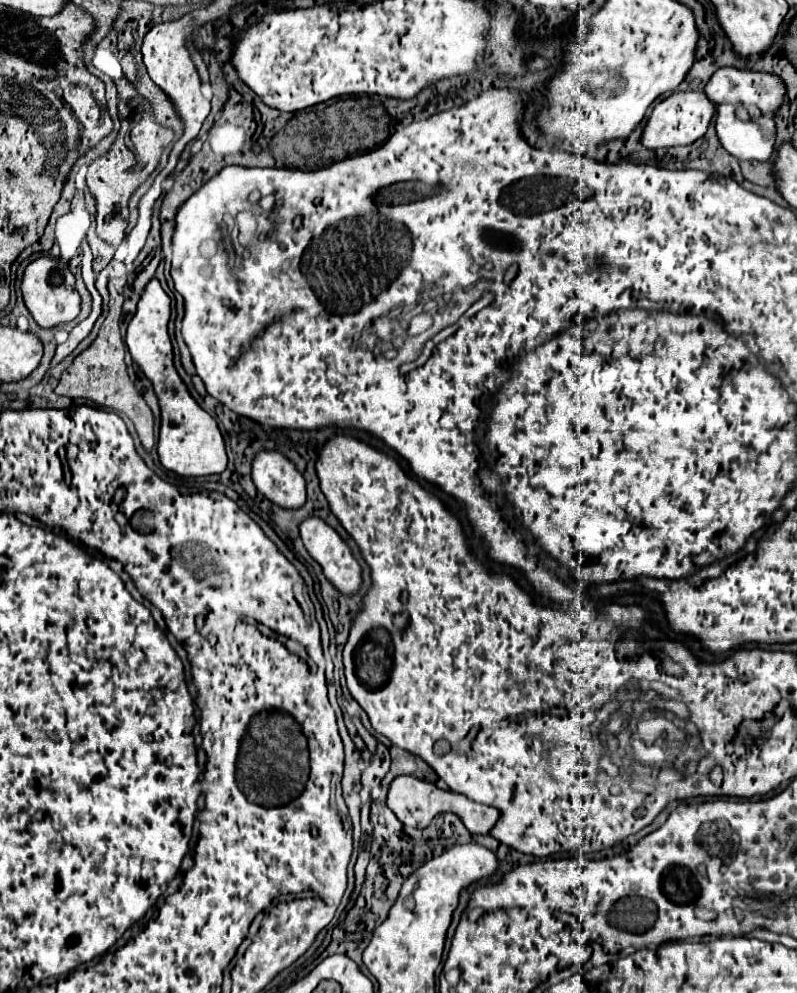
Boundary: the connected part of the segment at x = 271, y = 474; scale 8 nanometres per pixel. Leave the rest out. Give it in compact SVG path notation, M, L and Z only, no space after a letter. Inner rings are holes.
M279 451L257 453L253 483L259 493L283 509L301 509L305 505L305 479Z

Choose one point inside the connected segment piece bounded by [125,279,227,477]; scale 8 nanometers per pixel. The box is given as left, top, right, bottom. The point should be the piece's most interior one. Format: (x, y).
(190, 444)

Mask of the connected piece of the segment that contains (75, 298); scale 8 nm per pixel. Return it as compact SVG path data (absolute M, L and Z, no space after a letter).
M39 257L33 263L29 263L23 273L21 293L33 321L43 329L59 327L63 323L73 321L79 315L79 293L75 291L75 277L69 271L69 265L59 263L59 259Z

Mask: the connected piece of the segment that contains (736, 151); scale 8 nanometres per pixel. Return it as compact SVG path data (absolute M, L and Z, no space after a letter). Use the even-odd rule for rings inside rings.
M743 103L717 105L715 131L721 145L729 155L739 159L771 157L775 153L775 123L771 117L763 117L753 105L743 105L749 113L749 121L741 121L735 111Z

